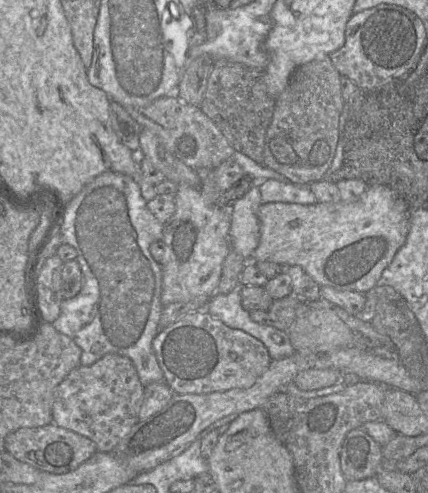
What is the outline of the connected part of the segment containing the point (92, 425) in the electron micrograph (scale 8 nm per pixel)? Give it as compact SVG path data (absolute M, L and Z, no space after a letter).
M109 353L90 366L78 366L55 389L53 423L92 440L98 452L111 453L138 420L144 386L132 361Z

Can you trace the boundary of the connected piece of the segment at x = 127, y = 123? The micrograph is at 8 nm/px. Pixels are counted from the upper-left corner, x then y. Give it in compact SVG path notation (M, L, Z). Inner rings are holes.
M110 101L109 111L112 129L120 142L134 152L134 159L140 164L141 158L145 157L140 148L142 127L115 101Z

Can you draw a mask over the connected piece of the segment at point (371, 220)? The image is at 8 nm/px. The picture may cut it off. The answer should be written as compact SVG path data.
M368 185L356 200L350 202L261 204L257 216L260 223L260 240L250 261L270 261L281 266L298 265L319 286L357 291L362 294L372 292L378 285L383 270L405 243L410 225L410 209L407 202L385 185Z

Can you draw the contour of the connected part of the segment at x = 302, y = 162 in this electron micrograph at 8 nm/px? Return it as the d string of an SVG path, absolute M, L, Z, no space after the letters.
M320 57L297 68L285 89L275 98L264 148L264 165L296 185L325 178L338 141L339 117L344 107L341 75L329 57Z

